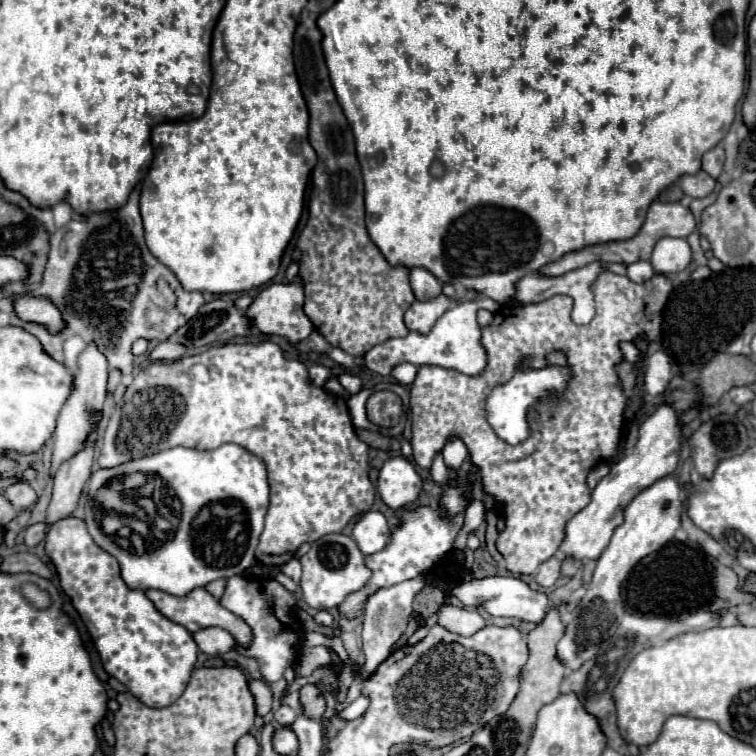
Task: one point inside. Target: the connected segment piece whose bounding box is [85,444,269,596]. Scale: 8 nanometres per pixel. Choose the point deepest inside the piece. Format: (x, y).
(197, 555)

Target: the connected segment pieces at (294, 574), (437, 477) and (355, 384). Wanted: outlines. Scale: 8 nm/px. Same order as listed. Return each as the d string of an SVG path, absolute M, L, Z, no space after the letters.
M291 558L287 564L281 566L281 572L285 576L289 576L293 582L299 582L299 578L301 578L301 564L299 564L299 560Z
M437 452L435 460L433 460L433 466L431 466L431 476L433 476L433 480L435 480L437 484L441 484L441 486L445 486L447 478L449 478L449 470L447 470L447 466L445 466L445 462L443 462L441 452Z
M341 374L339 382L341 382L341 386L345 388L345 392L349 396L353 396L353 394L357 394L357 392L363 390L363 380L359 376L355 376L355 374Z

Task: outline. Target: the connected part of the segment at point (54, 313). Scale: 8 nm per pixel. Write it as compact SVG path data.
M21 296L13 302L15 314L23 322L35 322L45 326L51 334L59 334L67 328L67 322L63 320L63 314L55 306L53 300L43 296Z

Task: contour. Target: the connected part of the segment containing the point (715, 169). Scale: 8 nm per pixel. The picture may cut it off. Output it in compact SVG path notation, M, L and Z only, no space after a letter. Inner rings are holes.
M715 146L711 148L705 156L703 156L703 170L707 174L711 174L713 178L717 178L721 174L721 168L723 168L723 162L725 162L725 152L721 146Z

